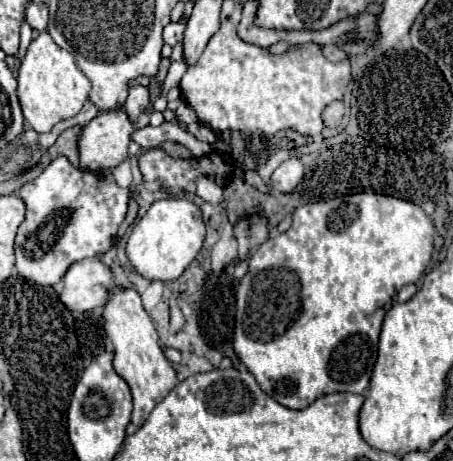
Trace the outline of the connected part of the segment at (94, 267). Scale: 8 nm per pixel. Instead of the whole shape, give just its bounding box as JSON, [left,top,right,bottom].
[60,257,112,313]

